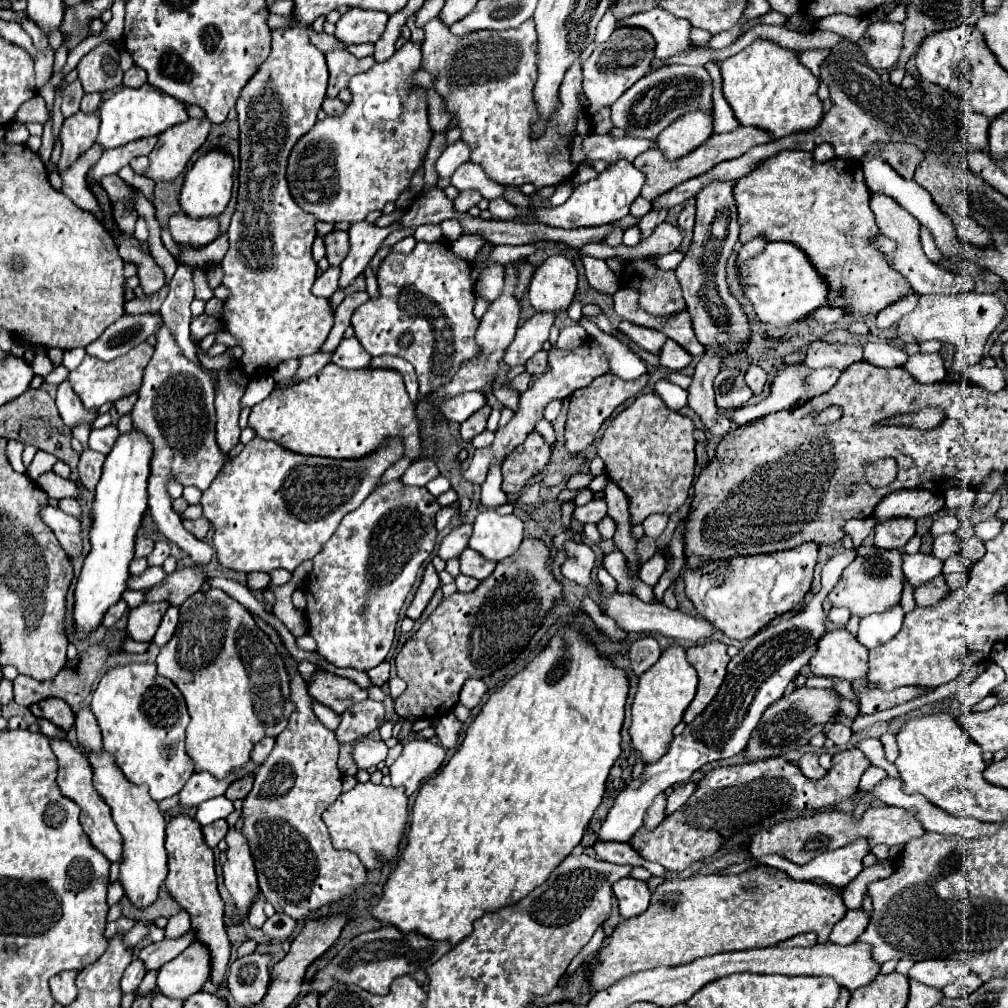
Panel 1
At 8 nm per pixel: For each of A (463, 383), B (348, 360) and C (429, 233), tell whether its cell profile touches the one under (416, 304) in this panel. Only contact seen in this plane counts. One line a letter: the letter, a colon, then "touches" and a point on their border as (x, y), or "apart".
A: touches (465, 360)
B: touches (363, 347)
C: touches (430, 242)

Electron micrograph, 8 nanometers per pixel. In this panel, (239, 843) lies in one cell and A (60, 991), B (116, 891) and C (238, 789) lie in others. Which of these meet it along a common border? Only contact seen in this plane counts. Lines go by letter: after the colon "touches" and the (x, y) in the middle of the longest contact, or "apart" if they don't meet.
A: apart
B: apart
C: apart

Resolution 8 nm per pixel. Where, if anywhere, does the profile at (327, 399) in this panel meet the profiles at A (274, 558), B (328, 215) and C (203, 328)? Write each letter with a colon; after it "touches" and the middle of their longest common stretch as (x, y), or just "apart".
A: touches (332, 457)
B: apart
C: apart

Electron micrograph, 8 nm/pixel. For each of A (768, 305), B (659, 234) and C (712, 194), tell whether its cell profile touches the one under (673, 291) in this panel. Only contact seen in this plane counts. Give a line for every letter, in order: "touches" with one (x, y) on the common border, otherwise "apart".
A: apart
B: touches (641, 257)
C: touches (680, 288)

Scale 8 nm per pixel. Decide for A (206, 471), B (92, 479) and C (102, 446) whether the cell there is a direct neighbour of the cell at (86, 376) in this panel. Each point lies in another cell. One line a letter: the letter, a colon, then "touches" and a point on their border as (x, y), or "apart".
A: touches (144, 369)
B: apart
C: apart

